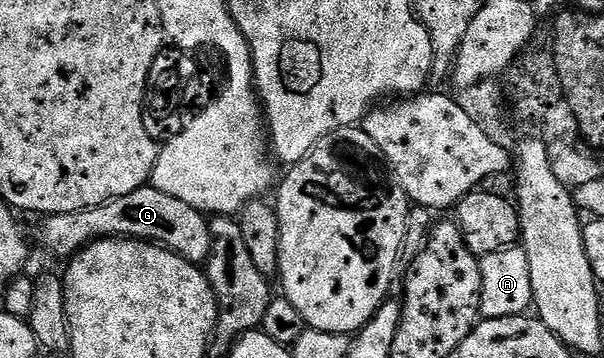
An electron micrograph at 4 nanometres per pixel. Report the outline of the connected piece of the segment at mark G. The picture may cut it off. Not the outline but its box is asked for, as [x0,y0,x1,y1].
[39,186,211,266]

